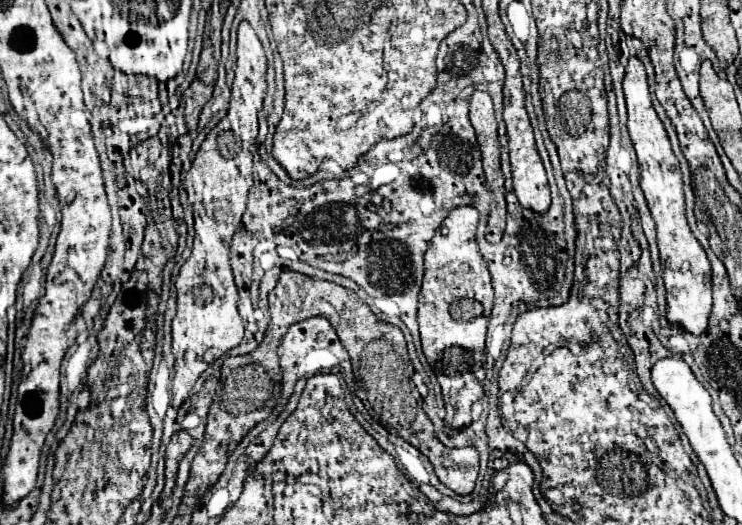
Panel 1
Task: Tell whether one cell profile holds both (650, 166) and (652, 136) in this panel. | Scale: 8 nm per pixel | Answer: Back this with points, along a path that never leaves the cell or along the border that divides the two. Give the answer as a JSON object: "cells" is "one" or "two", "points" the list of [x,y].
{"cells":"one","points":[[651,165],[648,158]]}

